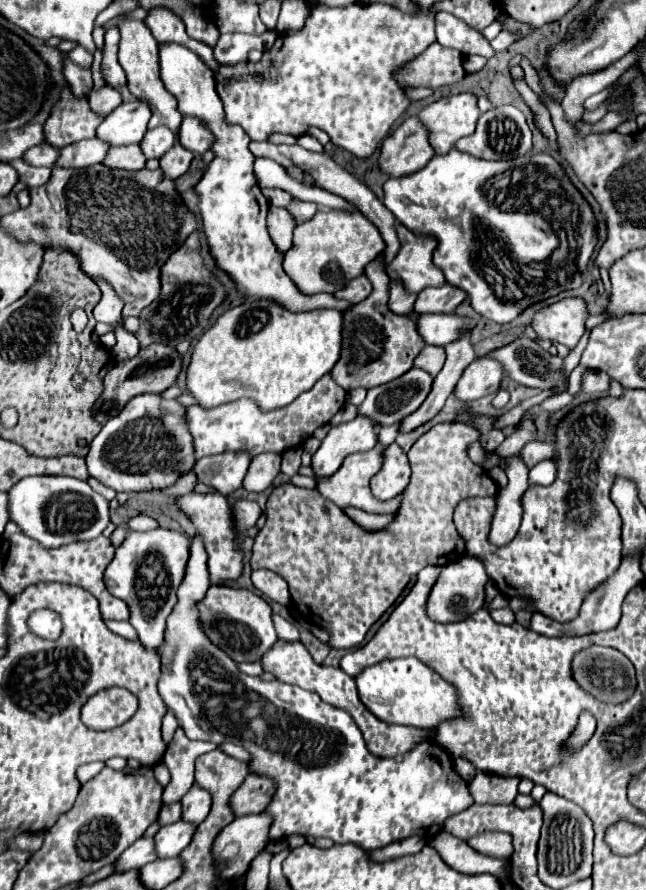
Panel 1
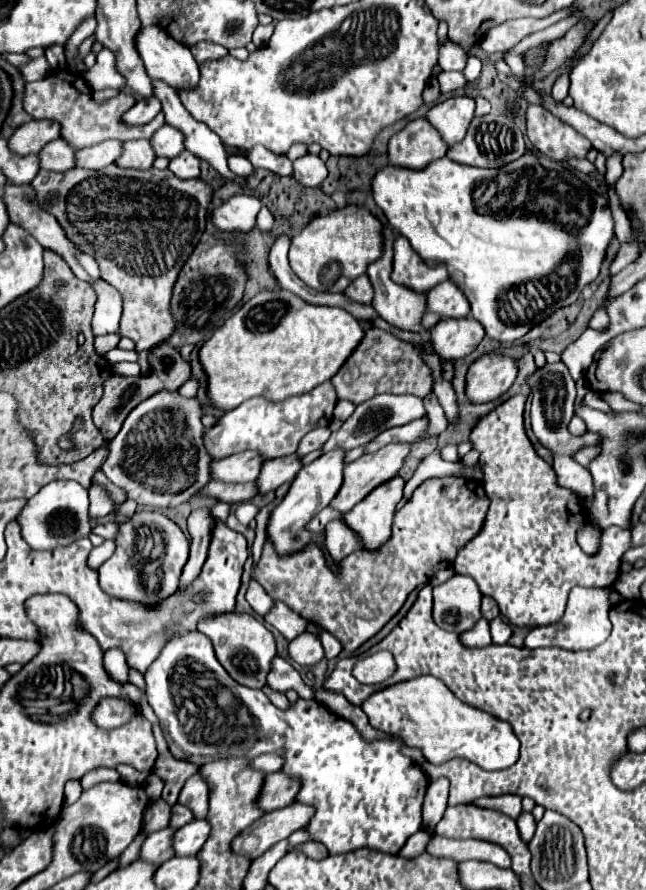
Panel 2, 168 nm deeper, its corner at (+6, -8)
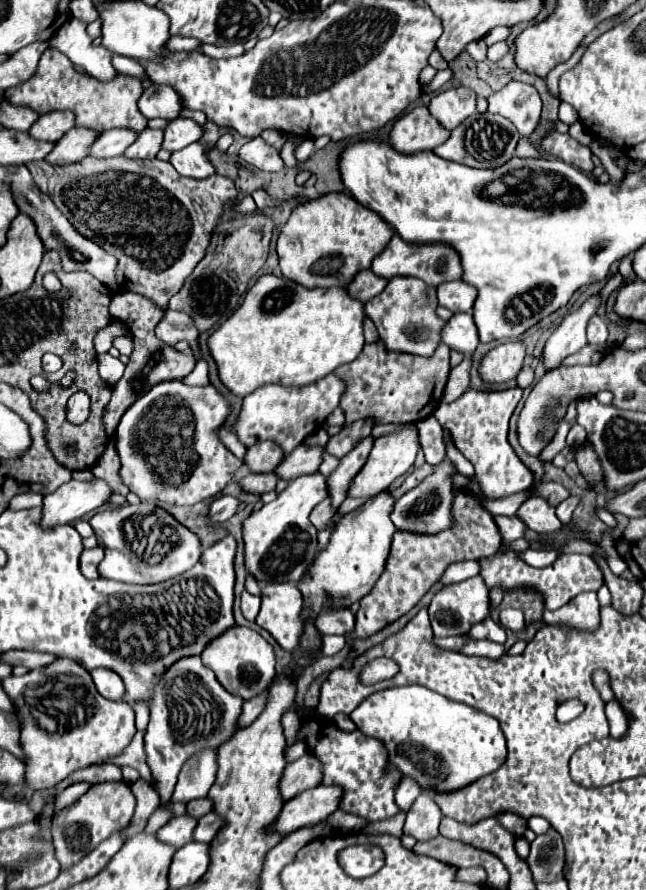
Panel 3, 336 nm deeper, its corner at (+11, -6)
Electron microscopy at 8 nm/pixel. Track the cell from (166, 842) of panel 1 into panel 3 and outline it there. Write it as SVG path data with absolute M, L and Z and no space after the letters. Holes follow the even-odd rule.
M209 812L207 816L199 818L197 830L195 830L195 840L197 842L211 842L223 826L225 826L223 818L219 814L215 814L215 812Z

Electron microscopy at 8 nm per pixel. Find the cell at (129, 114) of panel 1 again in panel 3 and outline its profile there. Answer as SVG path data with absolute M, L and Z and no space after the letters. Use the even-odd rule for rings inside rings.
M149 84L139 100L141 114L149 118L179 118L183 110L181 96L171 86Z

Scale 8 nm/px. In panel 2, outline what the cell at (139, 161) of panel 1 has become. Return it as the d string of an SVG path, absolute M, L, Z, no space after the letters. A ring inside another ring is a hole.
M130 140L122 144L122 154L116 160L120 168L136 168L136 170L148 170L154 162L154 150L150 148L148 140Z

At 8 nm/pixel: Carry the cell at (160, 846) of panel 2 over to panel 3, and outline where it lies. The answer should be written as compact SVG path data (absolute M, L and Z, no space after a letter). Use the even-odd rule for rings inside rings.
M177 816L169 824L165 824L161 830L157 830L157 838L165 844L183 848L185 844L193 842L193 830L197 826L197 818L193 816Z

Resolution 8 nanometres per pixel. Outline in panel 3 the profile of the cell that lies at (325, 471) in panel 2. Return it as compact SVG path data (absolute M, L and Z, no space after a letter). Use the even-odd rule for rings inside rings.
M309 474L291 480L289 486L259 512L253 512L243 522L243 542L245 542L245 568L257 582L299 582L301 576L311 566L317 554L317 530L309 522L309 512L315 504L325 500L327 486L325 476Z

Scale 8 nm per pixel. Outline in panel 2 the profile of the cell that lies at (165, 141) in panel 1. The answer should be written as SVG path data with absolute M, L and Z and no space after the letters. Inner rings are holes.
M164 124L152 138L150 138L150 144L152 144L152 150L156 152L156 156L164 156L164 158L176 158L182 150L184 150L184 144L182 144L182 134Z

